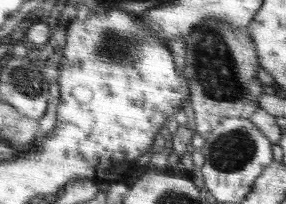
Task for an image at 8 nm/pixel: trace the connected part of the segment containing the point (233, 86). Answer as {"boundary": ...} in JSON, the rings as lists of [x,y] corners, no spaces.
{"boundary":[[[206,20],[197,26],[185,43],[185,71],[187,87],[191,93],[193,116],[195,116],[195,134],[200,134],[204,139],[211,134],[219,120],[233,117],[248,119],[259,108],[259,96],[263,96],[263,82],[257,79],[257,70],[262,68],[253,47],[253,39],[248,28],[234,28],[230,24],[218,20]]]}

